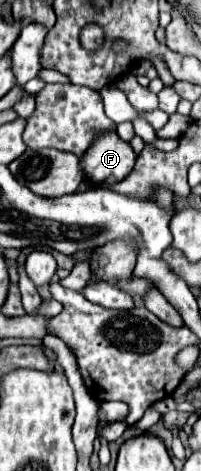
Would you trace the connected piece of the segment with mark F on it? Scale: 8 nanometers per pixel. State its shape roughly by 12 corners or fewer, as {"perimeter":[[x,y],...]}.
{"perimeter":[[116,130],[100,132],[82,156],[92,184],[124,180],[136,162]]}

